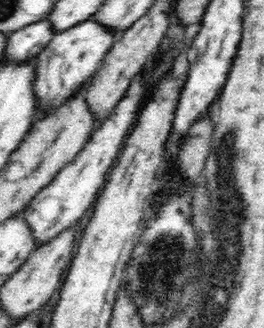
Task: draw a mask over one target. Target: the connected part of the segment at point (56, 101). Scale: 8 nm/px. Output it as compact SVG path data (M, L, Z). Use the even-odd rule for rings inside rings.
M86 19L70 29L54 32L50 43L37 55L37 76L33 81L36 118L70 99L97 72L105 55L123 33L108 31L95 19Z

